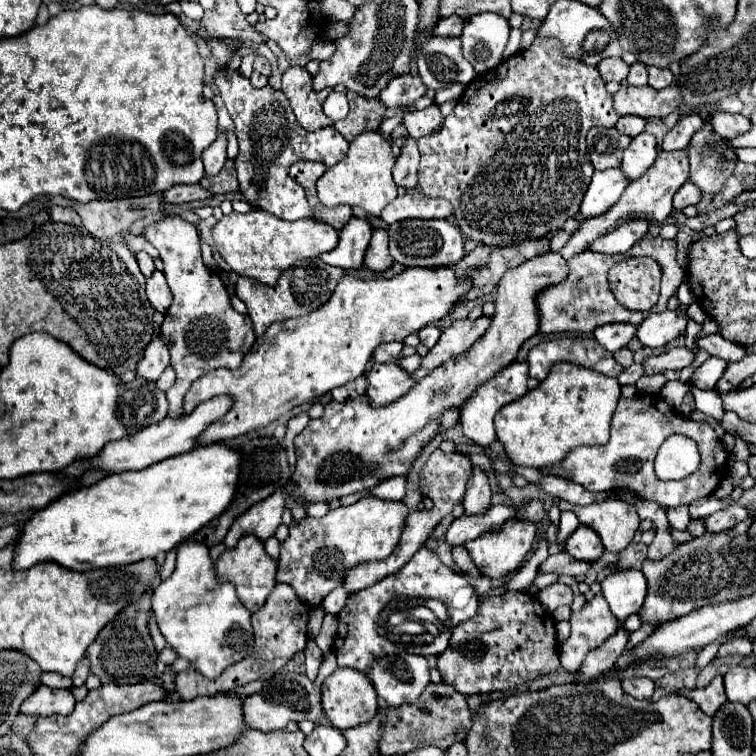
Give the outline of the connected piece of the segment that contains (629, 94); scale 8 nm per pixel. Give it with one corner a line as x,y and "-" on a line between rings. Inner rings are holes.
649,85
645,87
621,87
613,95
613,109
617,115
637,115
643,119
667,117
681,105
681,93
675,85
665,87
661,91
653,91

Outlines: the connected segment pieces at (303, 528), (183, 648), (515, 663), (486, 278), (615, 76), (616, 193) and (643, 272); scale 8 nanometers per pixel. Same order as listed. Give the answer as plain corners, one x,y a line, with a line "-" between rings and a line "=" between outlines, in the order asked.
363,497
349,507
341,505
331,509
321,519
305,517
301,523
291,523
289,537
281,545
277,583
293,587
295,595
307,605
321,605
321,599
333,591
333,587
341,585
345,571
365,561
385,559
393,553
407,515
407,507
399,501
=
187,539
177,547
177,567
153,593
153,611
167,645
191,661
207,679
215,679
227,667
243,661
255,645
251,613
239,601
231,583
219,585
213,573
209,547
=
519,591
483,597
479,613
453,629
447,651
437,659
437,669
443,681
467,697
513,689
553,673
557,665
559,643
555,639
553,617
533,595
=
533,239
533,241
513,245
513,247
481,245
481,247
475,247
471,253
467,253
465,259
453,269
457,271
457,275
473,277
471,293
479,297
479,295
489,295
497,287
505,271
519,267
521,263
537,255
543,255
547,251
549,251
547,239
=
611,57
611,59
603,59
599,65
597,65
603,81
623,81
629,73
629,65
619,59
619,57
=
619,167
595,171
581,203
581,217
593,217
607,211
621,197
627,183
=
625,257
609,271
615,299
631,311
649,311
659,297
661,265
651,257

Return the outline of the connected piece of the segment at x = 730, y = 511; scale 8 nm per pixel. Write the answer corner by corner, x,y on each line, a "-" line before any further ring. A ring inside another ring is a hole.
731,503
729,507
725,507
723,511
717,511
709,517
703,519
703,525
705,525
705,531
711,531
711,533
717,533
717,531
729,531
733,529
739,521
743,521
745,517
749,515
749,509
741,507
739,503

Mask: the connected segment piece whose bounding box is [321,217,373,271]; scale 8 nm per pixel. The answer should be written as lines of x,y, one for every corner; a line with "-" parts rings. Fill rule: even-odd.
351,217
349,223
339,231
339,245
333,251
321,255
321,259
329,265
337,265
345,271
361,271
363,255
371,241
373,227
363,217

